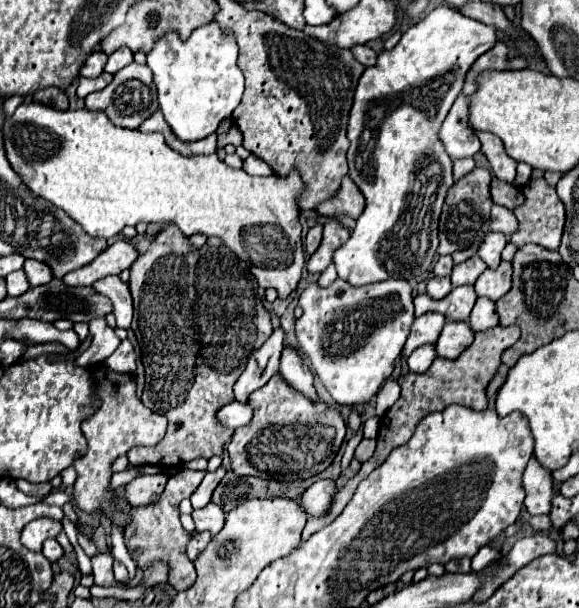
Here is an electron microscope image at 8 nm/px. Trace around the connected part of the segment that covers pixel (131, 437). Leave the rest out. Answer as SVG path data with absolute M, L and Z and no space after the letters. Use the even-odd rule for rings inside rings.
M97 364L91 368L91 380L95 382L95 398L99 398L101 408L97 408L85 422L83 434L87 438L87 452L77 456L73 468L77 472L77 480L73 486L73 502L87 514L101 514L111 524L117 524L125 530L127 522L131 522L131 504L125 494L111 490L113 462L119 456L125 456L135 446L155 446L163 440L167 430L167 418L149 410L137 396L137 380L131 374L119 374L107 366Z

